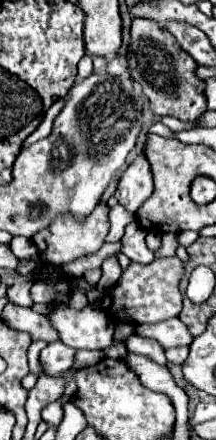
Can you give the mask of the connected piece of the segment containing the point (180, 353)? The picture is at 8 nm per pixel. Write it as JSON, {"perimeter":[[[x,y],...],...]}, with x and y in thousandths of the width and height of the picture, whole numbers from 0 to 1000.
{"perimeter":[[[875,786],[796,789],[769,798],[769,811],[787,825],[815,825],[815,830],[843,830],[852,816],[870,811]]]}

